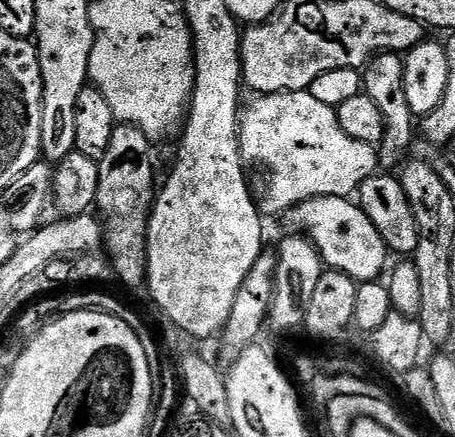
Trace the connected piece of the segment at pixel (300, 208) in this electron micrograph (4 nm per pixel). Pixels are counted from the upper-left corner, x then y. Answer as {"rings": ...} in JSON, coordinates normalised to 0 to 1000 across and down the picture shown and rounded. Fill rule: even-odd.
{"rings":[[[692,449],[668,467],[651,469],[648,485],[662,492],[662,513],[673,522],[664,524],[688,551],[708,597],[730,620],[758,622],[787,645],[829,641],[835,622],[848,620],[859,579],[833,526],[824,526],[815,499],[807,499],[807,490],[793,478],[791,465],[756,449]]]}

